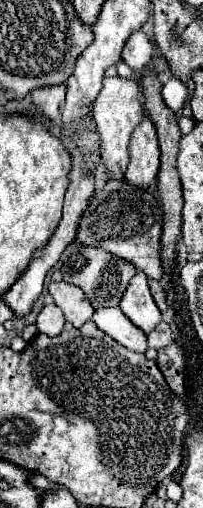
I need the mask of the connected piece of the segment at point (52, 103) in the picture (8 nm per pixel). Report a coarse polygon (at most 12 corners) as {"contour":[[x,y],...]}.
{"contour":[[66,87],[32,91],[32,103],[54,125],[60,125]]}

